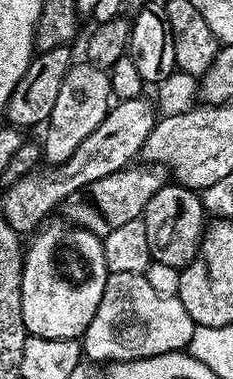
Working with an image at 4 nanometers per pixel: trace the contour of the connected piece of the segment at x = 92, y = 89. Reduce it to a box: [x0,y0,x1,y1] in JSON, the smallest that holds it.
[41,61,112,165]

